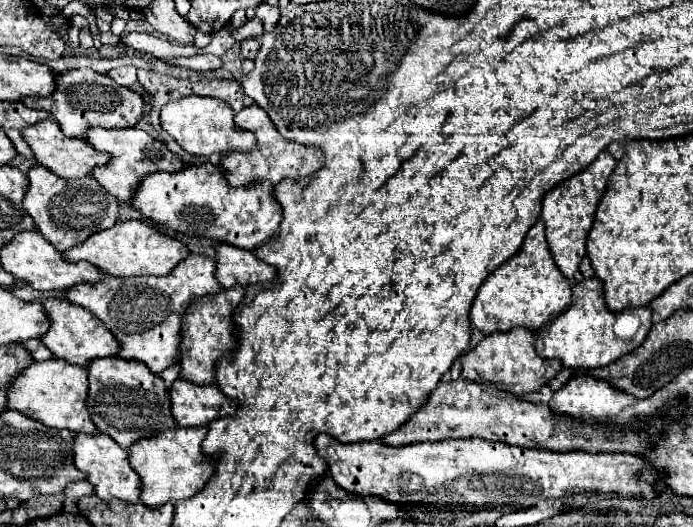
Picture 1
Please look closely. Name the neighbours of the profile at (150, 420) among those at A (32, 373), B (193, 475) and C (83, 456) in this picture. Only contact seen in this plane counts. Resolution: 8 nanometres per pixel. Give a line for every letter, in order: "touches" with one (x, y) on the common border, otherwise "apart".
A: touches (86, 400)
B: touches (151, 436)
C: touches (113, 440)

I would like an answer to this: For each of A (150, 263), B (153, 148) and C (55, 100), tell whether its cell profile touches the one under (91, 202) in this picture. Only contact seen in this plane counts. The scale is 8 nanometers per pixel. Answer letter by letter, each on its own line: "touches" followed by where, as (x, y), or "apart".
A: touches (89, 237)
B: touches (104, 188)
C: apart

